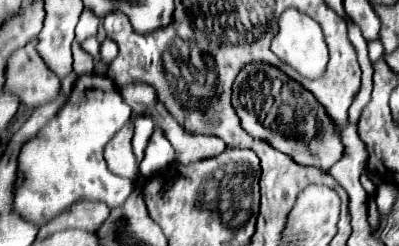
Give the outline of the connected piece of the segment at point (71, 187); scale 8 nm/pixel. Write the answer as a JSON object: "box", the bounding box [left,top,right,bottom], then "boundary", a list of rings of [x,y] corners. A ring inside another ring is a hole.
{"box":[16,75,132,225],"boundary":[[[80,75],[58,115],[20,147],[18,171],[24,175],[16,189],[20,215],[44,225],[78,199],[102,201],[110,209],[122,205],[132,193],[132,181],[116,177],[106,169],[102,149],[128,123],[130,115],[130,107],[120,99],[120,91],[110,77]]]}

